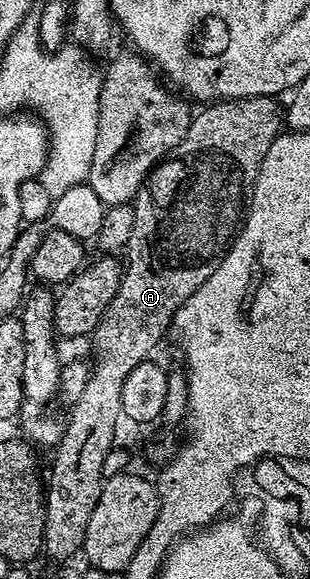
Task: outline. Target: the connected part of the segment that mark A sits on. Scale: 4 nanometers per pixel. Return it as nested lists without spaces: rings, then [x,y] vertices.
[[[237,97],[234,99],[228,99],[226,101],[217,101],[211,104],[208,104],[206,107],[200,108],[203,109],[194,114],[191,118],[191,126],[189,127],[189,131],[185,135],[185,139],[181,139],[181,143],[177,148],[173,150],[173,152],[169,155],[170,159],[164,159],[159,162],[158,165],[155,166],[154,169],[151,170],[150,173],[147,174],[147,180],[143,182],[143,186],[139,189],[139,193],[135,197],[133,202],[135,207],[135,218],[133,219],[133,229],[131,238],[128,239],[127,244],[125,246],[125,254],[127,253],[128,261],[125,261],[125,268],[123,270],[123,278],[121,279],[121,283],[117,287],[117,295],[113,295],[113,303],[109,303],[109,307],[105,311],[105,315],[100,319],[97,323],[97,327],[95,328],[95,332],[93,334],[93,340],[95,340],[95,357],[93,356],[93,364],[91,366],[91,374],[89,375],[89,383],[85,383],[85,391],[81,394],[81,399],[77,399],[77,403],[75,405],[70,406],[69,412],[71,413],[68,417],[65,417],[65,424],[63,427],[63,434],[61,435],[61,439],[59,440],[59,444],[54,446],[53,453],[55,453],[55,458],[51,461],[51,478],[48,476],[45,481],[45,504],[47,506],[47,510],[45,511],[45,527],[43,528],[43,547],[42,552],[44,554],[48,553],[49,556],[52,557],[55,561],[67,561],[70,559],[74,553],[78,554],[83,547],[83,540],[85,539],[85,527],[89,527],[89,515],[93,515],[93,507],[97,507],[97,499],[101,499],[101,491],[103,490],[103,483],[104,483],[104,475],[103,475],[103,464],[105,463],[105,455],[113,448],[116,444],[115,441],[115,420],[120,420],[121,414],[123,412],[123,408],[121,407],[121,387],[125,379],[129,377],[129,371],[133,371],[133,367],[137,367],[142,363],[142,361],[148,360],[152,356],[151,352],[154,351],[155,348],[159,345],[159,340],[162,339],[163,336],[168,336],[169,330],[171,328],[171,321],[177,315],[177,311],[181,307],[181,303],[185,303],[185,299],[189,299],[189,295],[193,295],[193,291],[197,291],[197,287],[201,287],[201,283],[205,283],[205,279],[209,279],[209,275],[213,275],[213,271],[217,271],[217,267],[221,263],[221,259],[225,254],[227,254],[228,249],[231,247],[231,243],[233,238],[236,236],[237,230],[240,228],[241,225],[241,218],[244,216],[245,213],[245,202],[248,200],[249,194],[251,189],[255,186],[255,180],[257,179],[257,175],[259,174],[259,168],[261,167],[261,163],[265,159],[265,155],[269,151],[269,147],[273,143],[273,139],[278,137],[281,130],[284,128],[285,125],[285,117],[284,114],[281,112],[281,105],[279,109],[278,100],[275,97]]]

